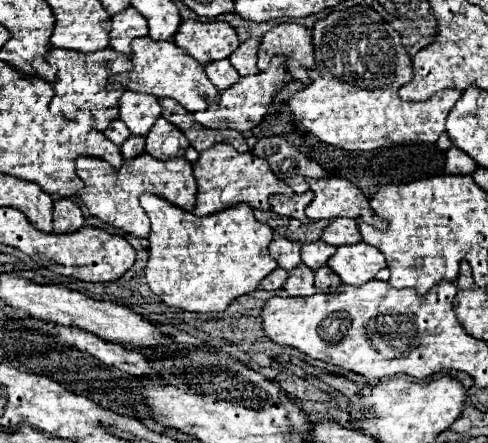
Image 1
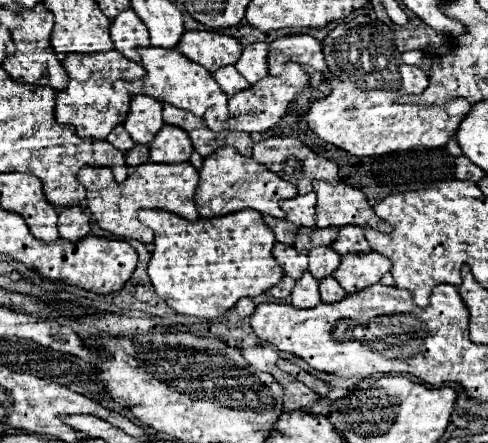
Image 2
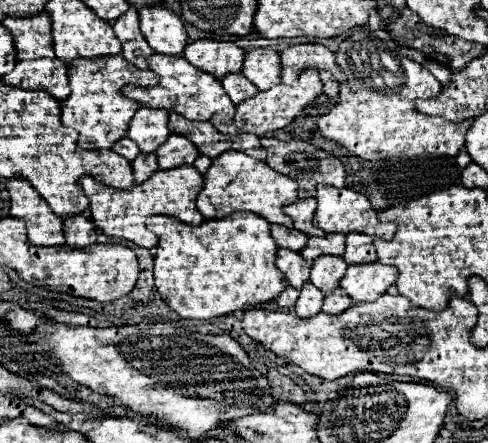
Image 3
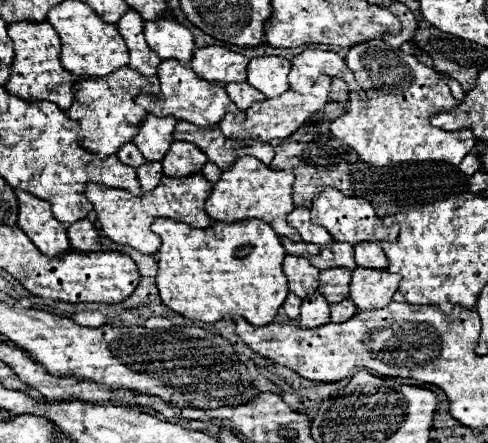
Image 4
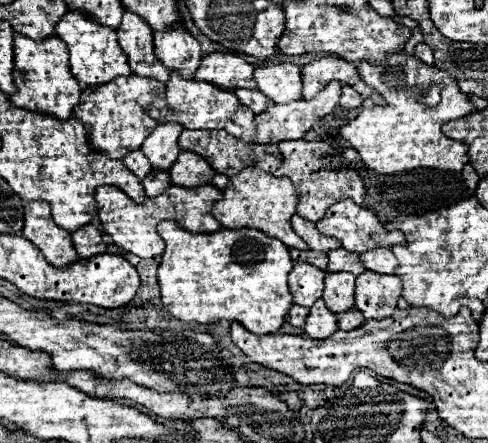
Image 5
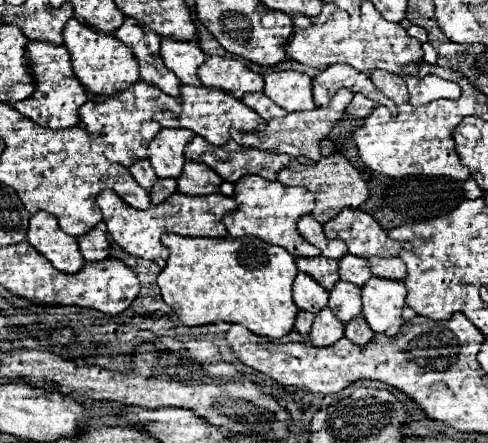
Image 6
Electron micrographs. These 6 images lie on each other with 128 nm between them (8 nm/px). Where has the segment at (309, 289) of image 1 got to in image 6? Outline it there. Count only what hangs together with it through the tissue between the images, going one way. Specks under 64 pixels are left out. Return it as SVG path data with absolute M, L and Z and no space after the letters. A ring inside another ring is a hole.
M322 308L314 316L314 324L312 324L312 330L310 330L312 344L314 346L330 346L342 336L344 336L344 324L340 320L336 320L332 310Z

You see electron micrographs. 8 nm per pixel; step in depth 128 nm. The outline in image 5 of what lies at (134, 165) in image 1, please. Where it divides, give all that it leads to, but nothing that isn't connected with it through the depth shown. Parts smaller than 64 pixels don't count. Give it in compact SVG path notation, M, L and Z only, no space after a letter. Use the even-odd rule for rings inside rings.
M170 184L160 196L146 198L144 204L136 204L132 198L128 198L116 186L96 188L98 216L100 216L104 232L112 238L112 242L116 246L120 246L122 250L132 252L140 258L156 258L162 254L164 246L162 246L160 236L156 232L156 226L160 220L176 220L184 230L190 230L190 232L214 232L214 230L218 230L220 224L210 214L212 204L216 200L220 200L220 190L212 184L206 184L204 188L180 188L176 184Z

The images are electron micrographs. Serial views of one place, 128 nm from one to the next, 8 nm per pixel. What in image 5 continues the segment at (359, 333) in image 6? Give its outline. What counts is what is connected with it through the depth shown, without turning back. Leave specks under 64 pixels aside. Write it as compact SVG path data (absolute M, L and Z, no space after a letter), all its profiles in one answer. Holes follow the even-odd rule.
M352 308L350 312L340 312L340 314L336 314L336 316L338 316L338 328L340 328L340 330L354 330L354 328L358 328L360 324L364 324L364 316L362 316L362 312L356 310L356 308Z

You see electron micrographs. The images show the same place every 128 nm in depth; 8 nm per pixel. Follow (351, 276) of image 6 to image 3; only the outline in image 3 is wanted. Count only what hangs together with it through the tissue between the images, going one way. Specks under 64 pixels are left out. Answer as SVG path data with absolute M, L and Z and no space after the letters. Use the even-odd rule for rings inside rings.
M326 234L326 236L310 236L308 244L304 246L304 252L300 252L300 256L304 256L304 260L314 260L320 254L334 254L334 256L342 256L344 254L344 236L340 234Z

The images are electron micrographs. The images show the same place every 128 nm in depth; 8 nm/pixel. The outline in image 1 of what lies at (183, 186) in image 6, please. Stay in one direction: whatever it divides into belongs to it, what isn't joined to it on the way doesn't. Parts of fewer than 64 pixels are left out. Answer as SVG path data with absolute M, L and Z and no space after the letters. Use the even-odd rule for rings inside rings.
M166 118L156 120L156 124L150 128L146 136L146 152L158 160L170 160L170 158L184 156L188 146L190 142L186 140L186 136Z

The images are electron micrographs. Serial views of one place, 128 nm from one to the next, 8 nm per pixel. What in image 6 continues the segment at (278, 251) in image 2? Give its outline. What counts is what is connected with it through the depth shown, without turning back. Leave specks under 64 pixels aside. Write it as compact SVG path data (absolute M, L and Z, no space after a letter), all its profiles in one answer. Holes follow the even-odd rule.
M298 272L294 280L294 302L300 310L316 314L328 304L328 292L320 288L320 284L312 280L312 276Z

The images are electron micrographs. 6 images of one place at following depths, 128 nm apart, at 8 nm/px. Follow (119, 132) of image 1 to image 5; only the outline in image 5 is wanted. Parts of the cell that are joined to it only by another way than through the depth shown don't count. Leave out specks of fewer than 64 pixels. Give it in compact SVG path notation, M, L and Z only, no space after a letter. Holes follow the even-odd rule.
M132 150L132 152L128 152L128 154L124 156L122 162L124 162L124 166L126 166L128 170L132 170L140 180L152 170L148 158L146 158L140 150Z

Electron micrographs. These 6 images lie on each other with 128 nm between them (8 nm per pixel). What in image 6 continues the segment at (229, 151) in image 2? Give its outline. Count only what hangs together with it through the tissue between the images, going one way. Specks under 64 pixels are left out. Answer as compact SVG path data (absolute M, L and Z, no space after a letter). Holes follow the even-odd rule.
M244 176L234 184L234 200L236 200L236 210L224 214L222 218L232 238L256 236L264 242L286 248L292 256L320 256L320 250L308 244L296 230L298 218L304 214L310 214L314 208L312 192L304 188L286 186L280 182L270 182L260 176Z

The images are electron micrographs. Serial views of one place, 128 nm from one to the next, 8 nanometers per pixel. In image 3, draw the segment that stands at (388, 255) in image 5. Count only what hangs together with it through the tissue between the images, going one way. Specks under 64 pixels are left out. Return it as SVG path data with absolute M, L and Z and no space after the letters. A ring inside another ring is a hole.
M348 234L346 236L346 250L342 256L348 264L364 264L376 260L376 250L372 246L372 236L364 234Z

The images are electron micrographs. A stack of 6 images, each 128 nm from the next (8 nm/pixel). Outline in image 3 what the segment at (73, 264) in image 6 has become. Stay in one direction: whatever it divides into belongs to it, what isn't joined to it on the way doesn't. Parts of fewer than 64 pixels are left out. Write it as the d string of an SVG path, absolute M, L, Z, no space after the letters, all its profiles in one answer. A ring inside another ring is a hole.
M8 178L6 188L10 192L10 216L22 218L28 228L28 238L36 246L64 244L62 218L56 216L46 200L24 178Z

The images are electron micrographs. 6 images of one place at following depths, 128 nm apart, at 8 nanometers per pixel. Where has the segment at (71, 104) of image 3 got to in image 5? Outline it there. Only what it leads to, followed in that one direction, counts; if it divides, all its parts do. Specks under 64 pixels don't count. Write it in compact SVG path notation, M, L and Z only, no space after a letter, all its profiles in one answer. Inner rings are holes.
M136 74L116 76L116 80L108 84L88 88L80 98L82 100L74 108L74 116L84 124L92 148L110 158L124 158L128 152L138 150L146 136L158 126L158 122L148 116L146 106L156 104L158 98L164 98L164 84Z

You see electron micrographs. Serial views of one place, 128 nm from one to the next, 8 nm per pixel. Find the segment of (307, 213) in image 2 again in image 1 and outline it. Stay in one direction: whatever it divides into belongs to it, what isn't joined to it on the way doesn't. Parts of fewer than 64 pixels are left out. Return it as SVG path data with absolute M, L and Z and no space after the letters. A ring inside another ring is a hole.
M308 190L304 194L294 194L294 196L270 196L270 210L280 214L280 216L286 216L286 218L298 218L300 222L308 222L306 214L304 214L304 208L312 202L314 198L314 192Z

